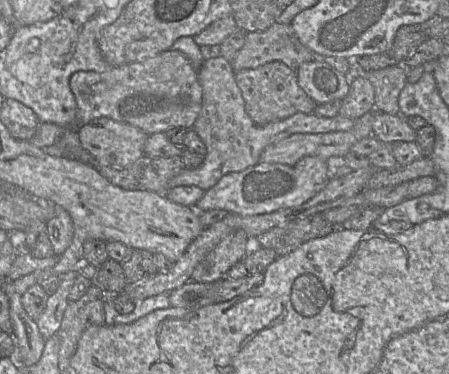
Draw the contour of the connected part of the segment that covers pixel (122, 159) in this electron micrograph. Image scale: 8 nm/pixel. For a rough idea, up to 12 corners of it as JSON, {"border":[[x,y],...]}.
{"border":[[101,117],[78,126],[94,162],[123,170],[149,135]]}

